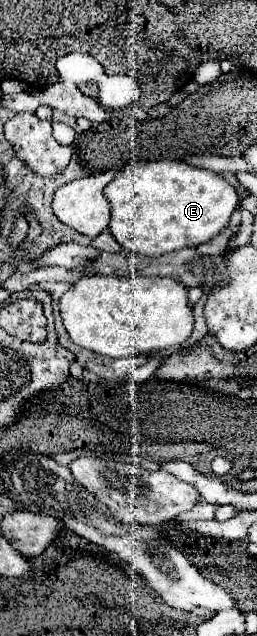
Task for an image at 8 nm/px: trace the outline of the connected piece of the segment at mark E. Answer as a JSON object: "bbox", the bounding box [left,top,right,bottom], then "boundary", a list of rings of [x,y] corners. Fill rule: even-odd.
{"bbox":[105,161,239,257],"boundary":[[[159,161],[123,169],[105,187],[111,205],[109,231],[131,253],[159,257],[183,247],[199,247],[219,235],[239,205],[239,195],[219,173],[181,161]]]}

